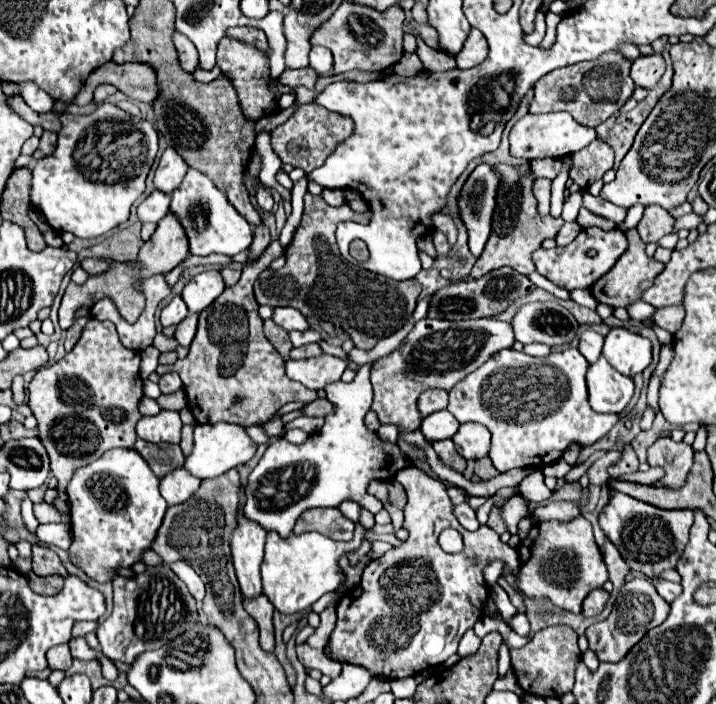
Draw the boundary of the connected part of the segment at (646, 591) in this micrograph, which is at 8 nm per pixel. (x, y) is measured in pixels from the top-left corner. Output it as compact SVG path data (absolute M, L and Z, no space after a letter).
M635 576L633 580L625 582L621 588L615 606L607 620L591 624L585 632L589 640L589 648L597 654L599 662L617 662L623 660L625 654L655 626L663 624L663 620L669 614L669 604L657 594L653 582L645 576Z

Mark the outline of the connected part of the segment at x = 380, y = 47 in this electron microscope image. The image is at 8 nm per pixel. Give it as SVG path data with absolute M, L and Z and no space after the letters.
M343 2L335 14L313 34L311 42L325 46L333 52L335 70L371 70L383 72L403 56L403 22L405 12L401 6L393 6L387 12L377 12L367 6Z

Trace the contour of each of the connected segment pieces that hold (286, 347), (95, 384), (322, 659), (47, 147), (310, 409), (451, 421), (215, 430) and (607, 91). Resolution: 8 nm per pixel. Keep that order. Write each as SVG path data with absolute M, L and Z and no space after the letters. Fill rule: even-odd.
M265 320L265 336L267 336L267 340L273 344L273 348L275 348L285 360L289 360L289 352L291 352L291 348L293 348L293 344L291 344L291 340L289 340L289 334L287 334L281 326L277 326L273 320Z
M91 318L79 342L75 344L75 348L53 366L41 368L31 380L29 408L39 422L37 428L41 434L41 442L47 448L47 454L51 458L51 472L57 478L57 498L53 500L53 506L61 514L69 514L65 490L77 468L91 464L93 460L101 458L107 450L133 448L137 440L135 424L141 418L137 406L139 406L139 400L143 398L143 380L139 378L139 360L141 360L139 352L133 352L119 342L119 336L113 324Z
M299 644L297 646L297 656L299 656L299 662L307 670L319 670L321 674L327 674L331 678L337 678L341 674L341 664L339 662L329 660L323 650L315 650L309 644Z
M43 132L39 150L33 154L33 160L39 160L39 158L45 158L45 156L53 154L55 146L57 146L57 134L53 134L53 132Z
M317 398L315 402L307 404L303 412L305 412L307 416L327 416L331 410L333 410L331 402L327 402L327 399L324 398Z
M439 410L435 414L429 414L423 418L421 424L421 432L429 442L437 442L437 440L447 440L451 438L459 428L459 422L455 420L455 416L447 410Z
M217 422L215 426L213 424L195 426L195 446L189 458L185 460L185 468L197 478L213 478L249 462L255 456L255 452L257 452L257 444L247 436L243 426L229 422Z
M607 52L591 62L579 62L555 72L549 72L535 84L535 96L529 104L531 114L569 112L579 124L597 128L611 114L615 114L633 94L635 84L629 76L631 62L621 52ZM591 88L591 90L585 90Z

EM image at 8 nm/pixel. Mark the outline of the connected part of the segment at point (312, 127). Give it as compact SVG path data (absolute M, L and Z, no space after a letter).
M311 102L311 104L301 104L285 124L277 126L271 132L271 148L283 164L291 164L293 168L303 168L305 174L309 174L313 172L313 168L319 168L327 160L327 156L337 148L337 144L341 144L345 138L351 136L351 132L353 124L349 120Z

